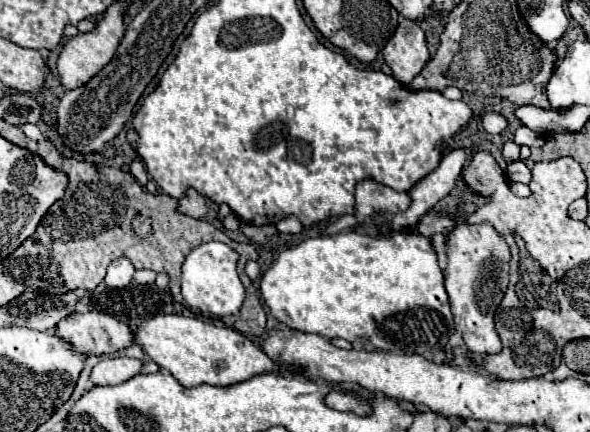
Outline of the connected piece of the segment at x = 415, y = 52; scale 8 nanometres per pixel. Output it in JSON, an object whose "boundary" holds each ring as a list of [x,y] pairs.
{"boundary":[[[402,19],[382,55],[392,69],[392,77],[402,85],[410,85],[410,81],[424,69],[430,59],[424,31],[414,21]]]}

